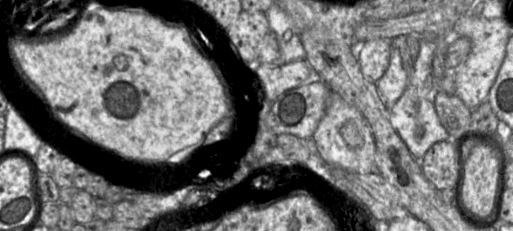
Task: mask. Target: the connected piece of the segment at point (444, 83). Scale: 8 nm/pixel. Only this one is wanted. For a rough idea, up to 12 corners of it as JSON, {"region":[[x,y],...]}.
{"region":[[467,37],[420,40],[390,122],[420,160],[450,140],[435,88],[455,94]]}

